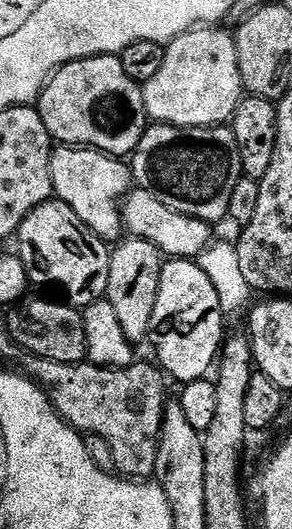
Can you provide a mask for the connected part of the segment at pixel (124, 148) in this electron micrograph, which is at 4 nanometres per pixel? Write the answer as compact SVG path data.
M120 56L88 57L61 66L45 82L41 96L35 102L37 114L43 119L49 136L61 145L79 145L87 149L97 149L110 157L128 158L136 153L137 145L147 131L145 112L145 90L127 71L123 71Z

